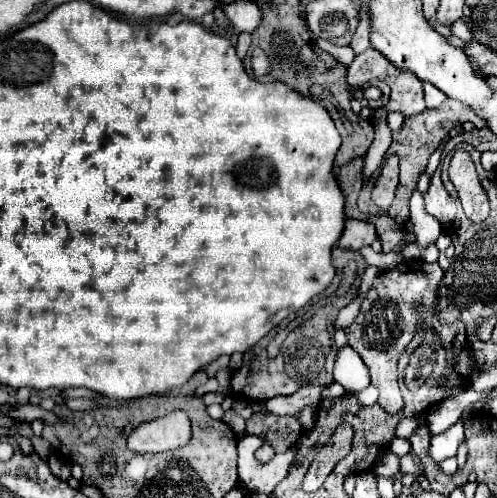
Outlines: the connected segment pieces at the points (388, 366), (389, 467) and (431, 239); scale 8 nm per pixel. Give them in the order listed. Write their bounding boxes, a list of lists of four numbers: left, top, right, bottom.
[[347,260,443,414],[375,452,399,478],[409,190,441,252]]

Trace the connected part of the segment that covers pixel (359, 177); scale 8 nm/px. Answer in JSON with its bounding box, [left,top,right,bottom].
[339,156,371,220]

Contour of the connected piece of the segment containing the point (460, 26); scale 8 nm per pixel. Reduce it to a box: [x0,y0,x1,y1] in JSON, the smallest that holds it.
[451,20,475,42]

